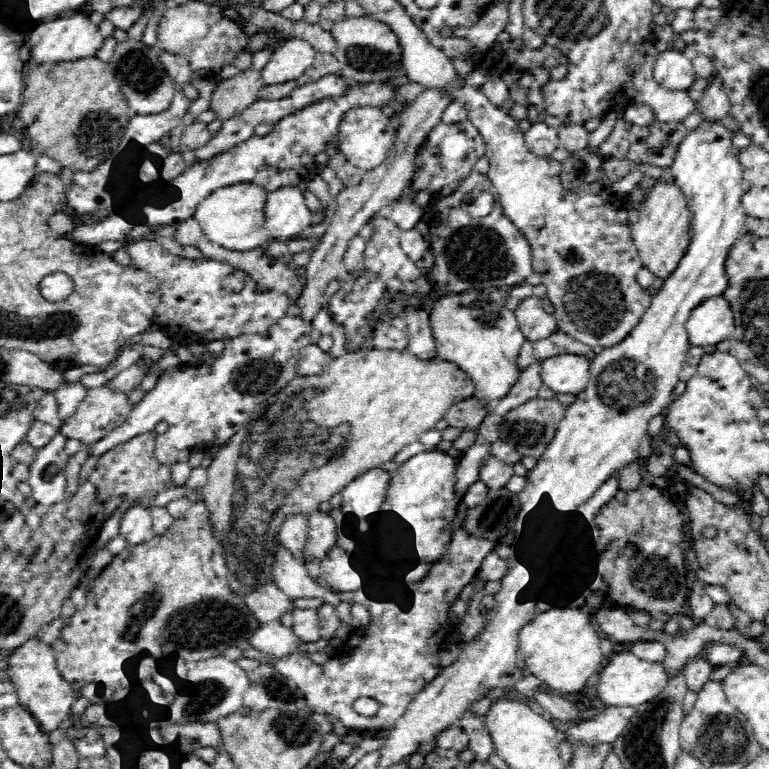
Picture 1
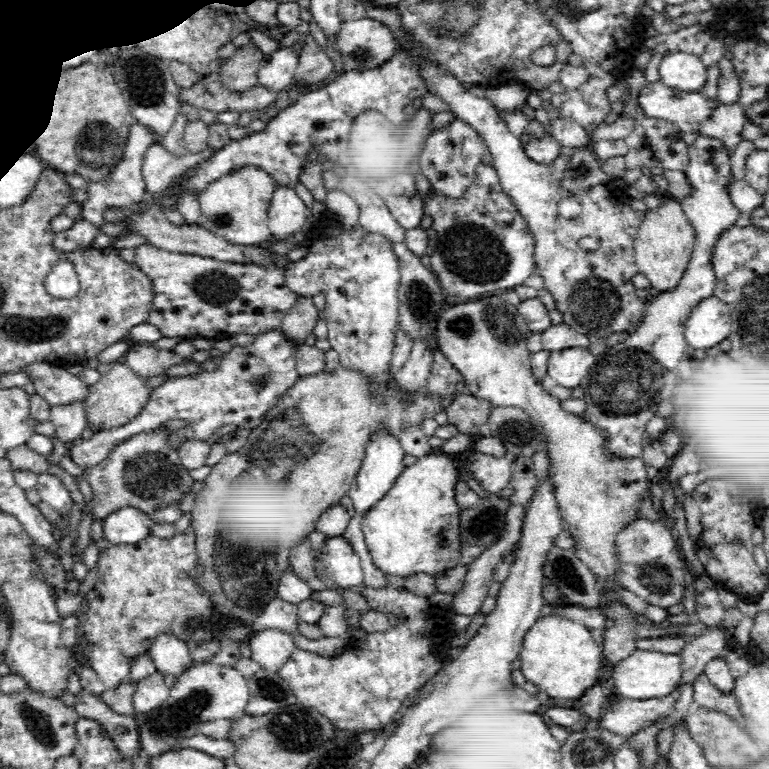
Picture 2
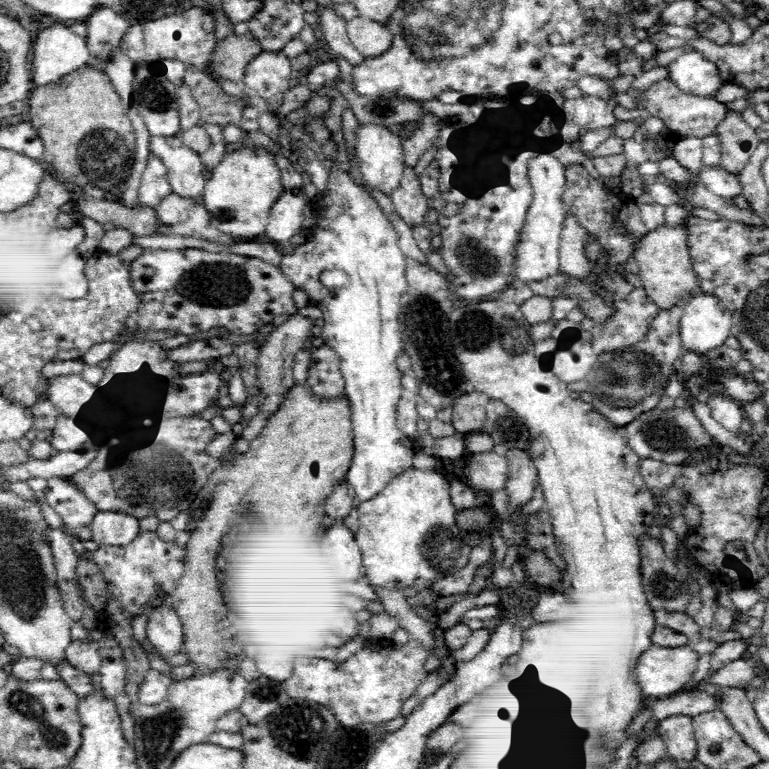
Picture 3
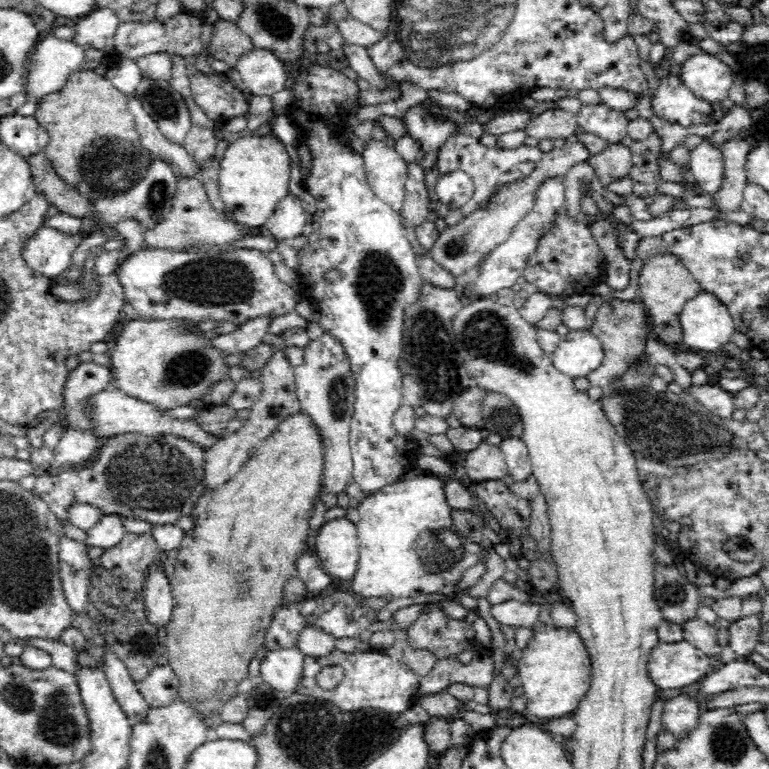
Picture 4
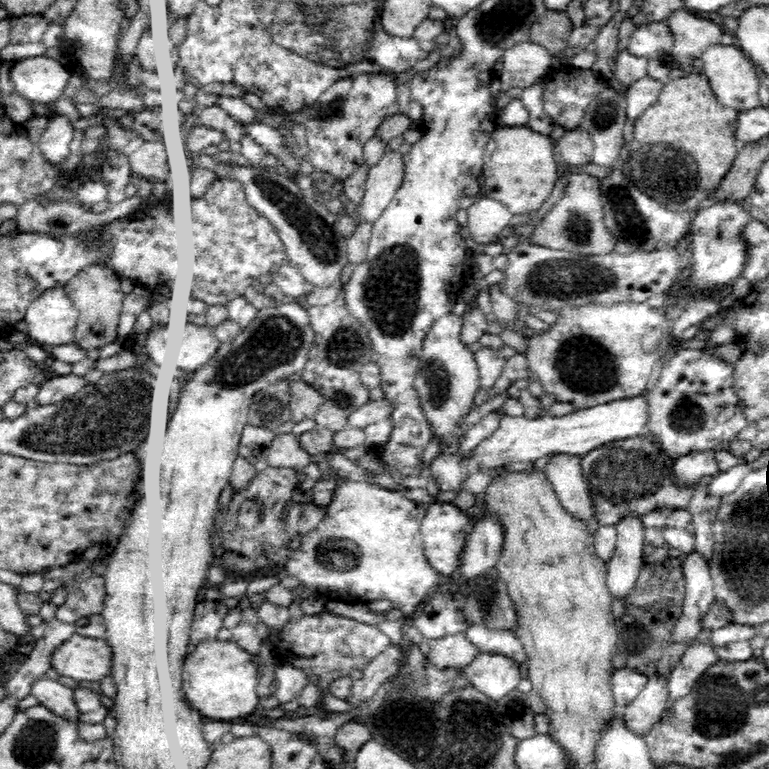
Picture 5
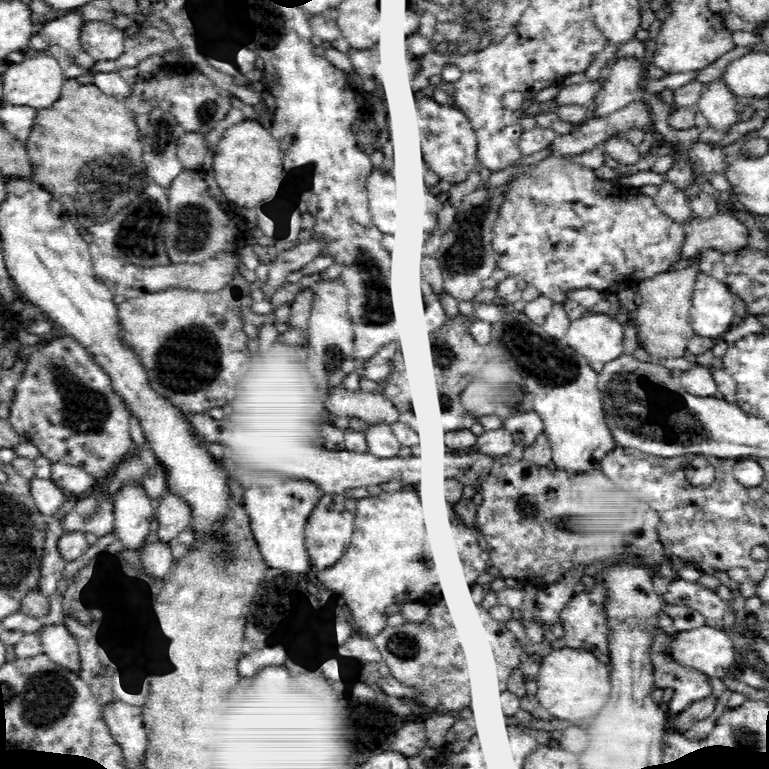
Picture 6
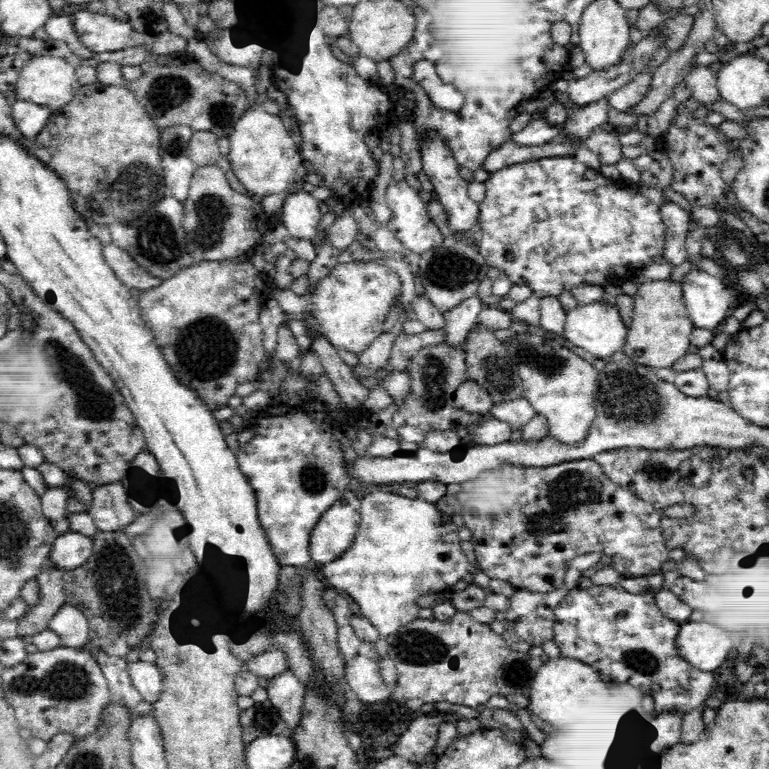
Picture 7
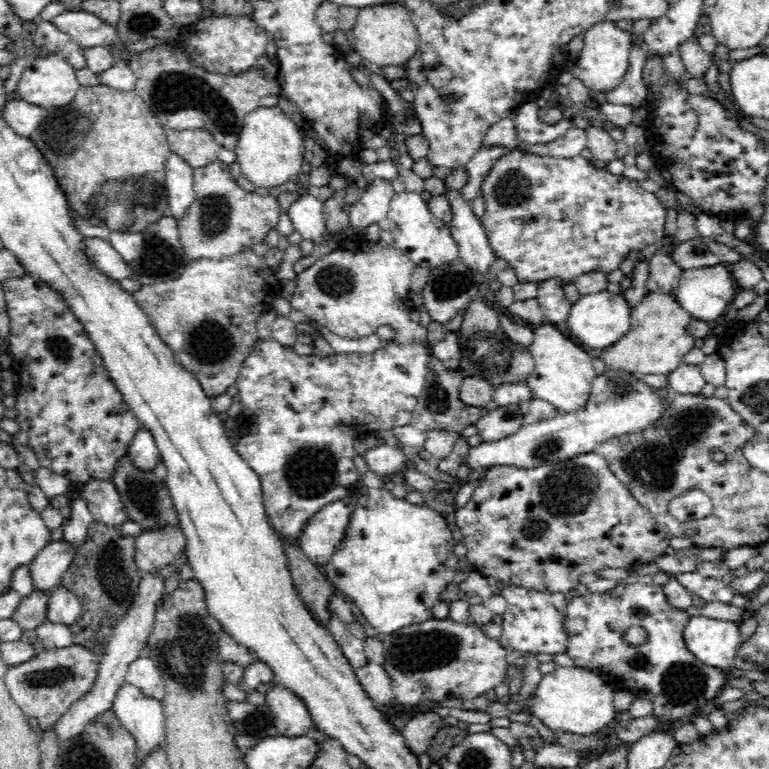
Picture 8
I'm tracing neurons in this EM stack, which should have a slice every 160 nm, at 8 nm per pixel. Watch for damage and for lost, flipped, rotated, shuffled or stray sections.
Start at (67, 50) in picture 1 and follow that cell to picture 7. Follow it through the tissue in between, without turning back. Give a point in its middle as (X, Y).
(52, 82)

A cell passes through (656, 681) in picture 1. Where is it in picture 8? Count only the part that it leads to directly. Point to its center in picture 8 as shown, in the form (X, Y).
(716, 643)

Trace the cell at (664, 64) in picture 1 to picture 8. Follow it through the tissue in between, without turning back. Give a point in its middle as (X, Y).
(763, 86)

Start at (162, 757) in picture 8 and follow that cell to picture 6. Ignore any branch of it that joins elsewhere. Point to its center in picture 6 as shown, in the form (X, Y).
(125, 723)

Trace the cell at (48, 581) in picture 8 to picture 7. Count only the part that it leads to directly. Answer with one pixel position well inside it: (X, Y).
(69, 551)

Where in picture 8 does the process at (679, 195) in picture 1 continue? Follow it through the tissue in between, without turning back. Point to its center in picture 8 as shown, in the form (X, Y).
(659, 338)

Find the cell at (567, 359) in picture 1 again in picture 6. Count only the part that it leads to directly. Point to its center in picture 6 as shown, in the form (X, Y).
(596, 337)

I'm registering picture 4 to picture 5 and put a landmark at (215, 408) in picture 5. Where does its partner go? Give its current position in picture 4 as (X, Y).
(557, 408)

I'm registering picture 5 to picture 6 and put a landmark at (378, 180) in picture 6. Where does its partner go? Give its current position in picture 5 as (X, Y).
(384, 178)

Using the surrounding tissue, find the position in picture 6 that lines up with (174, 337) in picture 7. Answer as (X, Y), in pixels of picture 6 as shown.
(162, 339)

